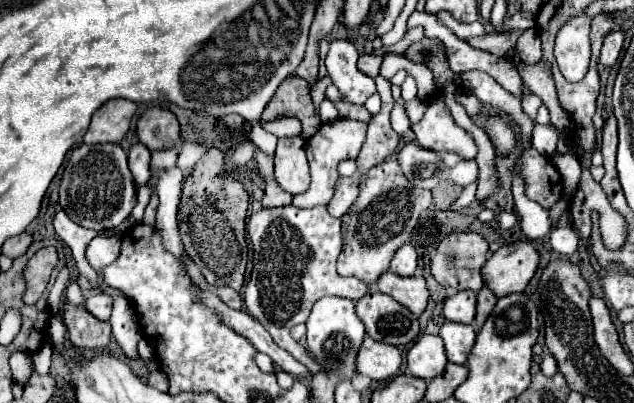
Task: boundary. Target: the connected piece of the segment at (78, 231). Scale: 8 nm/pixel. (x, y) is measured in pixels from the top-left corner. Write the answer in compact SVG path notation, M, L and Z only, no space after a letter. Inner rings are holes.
M58 211L56 217L54 217L54 229L56 235L70 247L74 259L76 259L76 265L78 265L78 271L84 273L92 283L94 287L98 287L98 281L96 281L96 275L92 271L88 261L85 258L86 243L96 237L96 231L90 231L72 221L65 211Z

